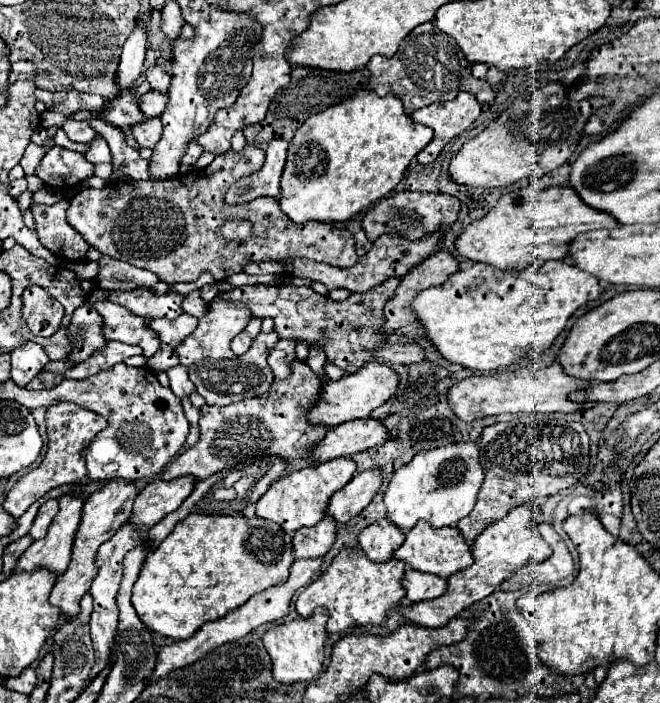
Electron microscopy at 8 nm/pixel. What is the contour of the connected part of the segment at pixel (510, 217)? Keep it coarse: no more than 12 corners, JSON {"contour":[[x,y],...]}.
{"contour":[[529,185],[467,225],[457,251],[503,271],[569,257],[611,213]]}

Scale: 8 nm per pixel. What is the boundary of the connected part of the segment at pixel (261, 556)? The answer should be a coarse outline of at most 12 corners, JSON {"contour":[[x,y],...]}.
{"contour":[[191,515],[147,555],[133,607],[187,639],[285,583],[273,521]]}

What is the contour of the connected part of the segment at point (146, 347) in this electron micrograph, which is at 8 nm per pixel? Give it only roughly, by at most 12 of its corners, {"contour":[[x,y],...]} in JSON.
{"contour":[[111,301],[89,305],[107,339],[139,345],[145,357],[161,341],[143,317]]}

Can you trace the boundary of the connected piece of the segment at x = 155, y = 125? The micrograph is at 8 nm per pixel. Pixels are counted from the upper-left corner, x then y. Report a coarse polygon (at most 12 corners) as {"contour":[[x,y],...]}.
{"contour":[[143,119],[133,127],[139,147],[153,149],[161,139],[161,119]]}

